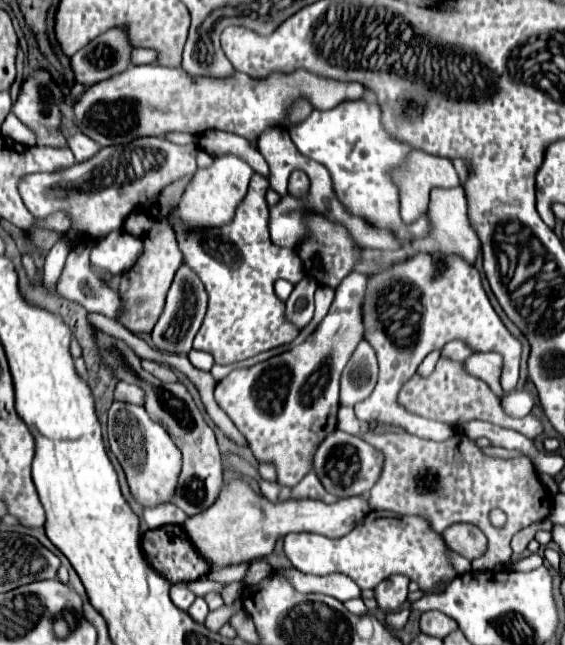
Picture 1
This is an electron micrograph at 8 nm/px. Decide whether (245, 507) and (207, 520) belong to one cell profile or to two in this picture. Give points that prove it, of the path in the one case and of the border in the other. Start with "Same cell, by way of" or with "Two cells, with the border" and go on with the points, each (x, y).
Same cell, by way of (226, 513)

